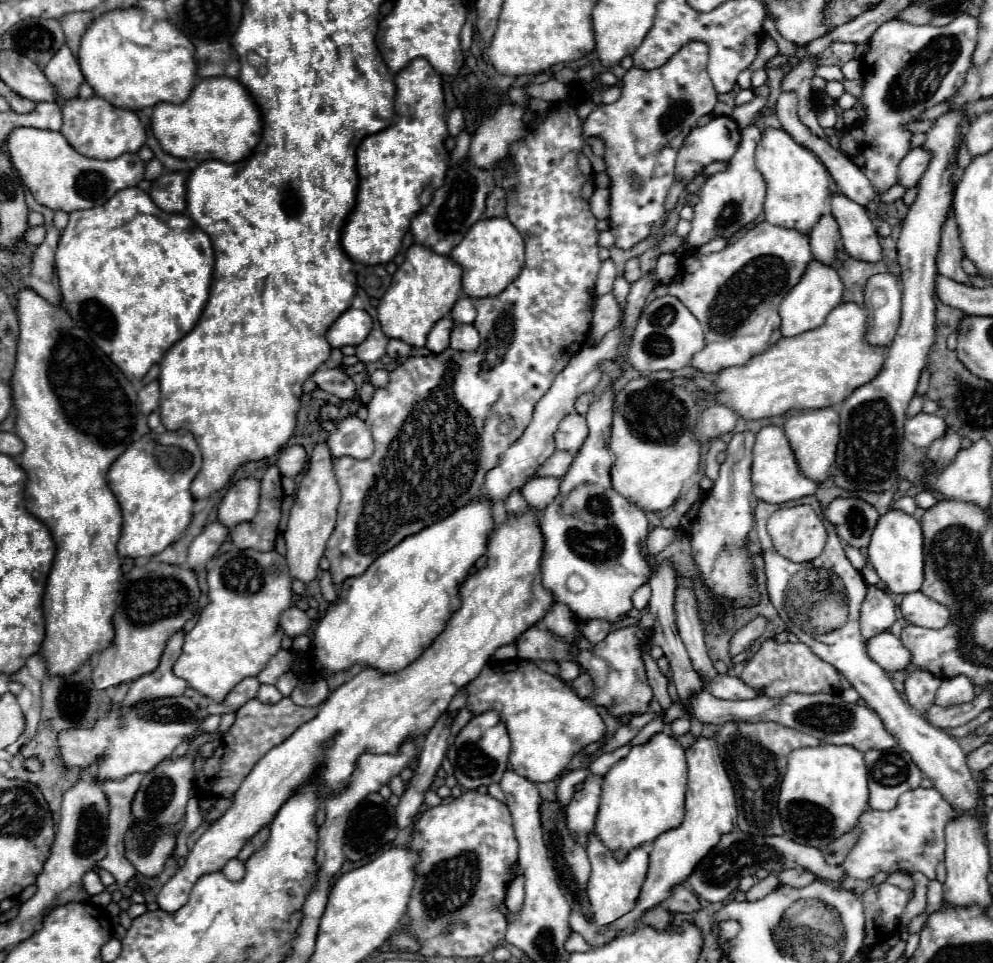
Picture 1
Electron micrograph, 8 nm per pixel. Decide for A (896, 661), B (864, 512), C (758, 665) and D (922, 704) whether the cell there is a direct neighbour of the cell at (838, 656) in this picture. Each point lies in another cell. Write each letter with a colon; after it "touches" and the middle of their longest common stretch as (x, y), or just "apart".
A: touches (875, 660)
B: touches (833, 526)
C: touches (818, 656)
D: touches (911, 706)

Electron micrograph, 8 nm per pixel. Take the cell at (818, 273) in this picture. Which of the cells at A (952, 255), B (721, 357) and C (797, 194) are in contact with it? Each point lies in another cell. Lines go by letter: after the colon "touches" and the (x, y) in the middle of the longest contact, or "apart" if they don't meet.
A: apart
B: touches (788, 292)
C: apart

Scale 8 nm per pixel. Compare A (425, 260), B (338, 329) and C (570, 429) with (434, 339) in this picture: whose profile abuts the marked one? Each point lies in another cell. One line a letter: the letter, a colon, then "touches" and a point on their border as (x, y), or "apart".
A: touches (431, 328)
B: apart
C: apart

